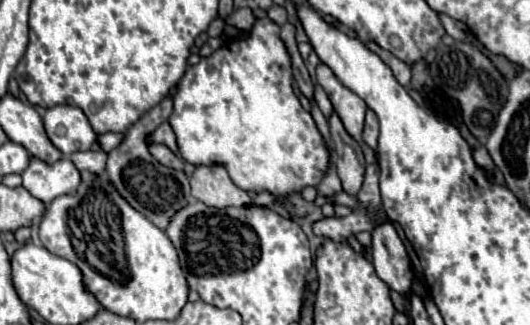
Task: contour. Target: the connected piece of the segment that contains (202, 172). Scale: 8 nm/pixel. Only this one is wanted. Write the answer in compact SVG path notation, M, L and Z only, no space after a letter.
M199 165L191 177L191 195L211 207L251 205L247 191L239 189L223 165Z

